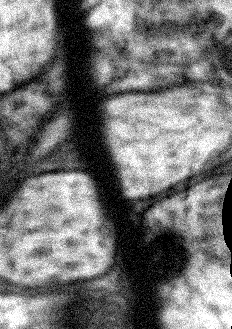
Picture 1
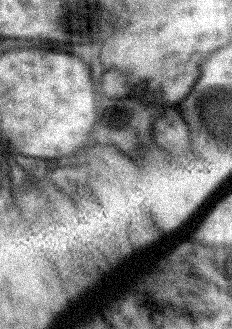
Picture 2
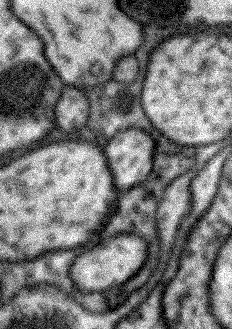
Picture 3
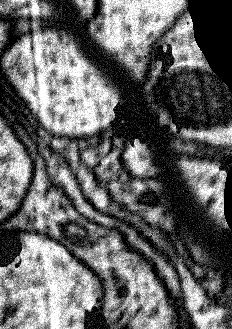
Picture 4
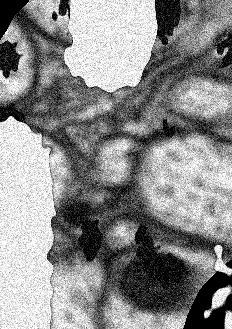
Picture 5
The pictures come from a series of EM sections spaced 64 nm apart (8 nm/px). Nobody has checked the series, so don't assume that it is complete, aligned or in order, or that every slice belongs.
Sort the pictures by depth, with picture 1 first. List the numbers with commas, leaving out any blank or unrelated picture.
1, 3, 2, 5, 4

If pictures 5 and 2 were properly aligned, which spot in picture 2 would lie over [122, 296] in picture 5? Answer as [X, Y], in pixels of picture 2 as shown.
[217, 89]

